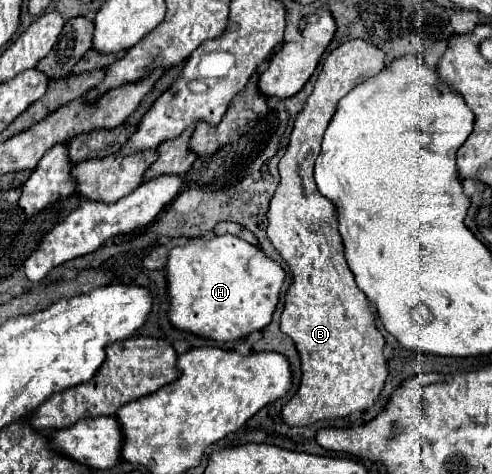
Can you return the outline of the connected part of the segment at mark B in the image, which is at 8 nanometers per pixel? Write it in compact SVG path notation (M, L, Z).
M354 39L336 47L326 57L312 95L296 115L286 153L278 163L280 183L268 209L268 239L294 275L280 327L294 339L302 359L300 389L282 407L282 419L290 427L306 427L316 421L368 411L380 399L388 377L384 337L376 329L366 295L358 289L346 265L336 207L320 195L314 183L314 157L320 153L322 135L336 111L338 99L356 83L376 77L384 67L384 53L366 41Z

